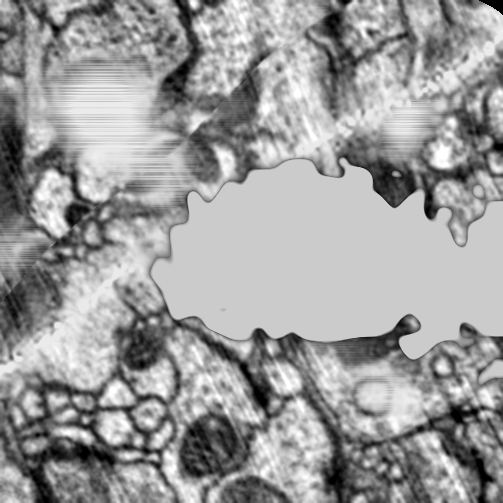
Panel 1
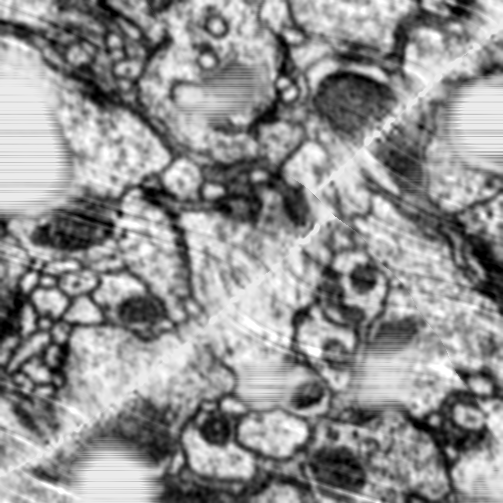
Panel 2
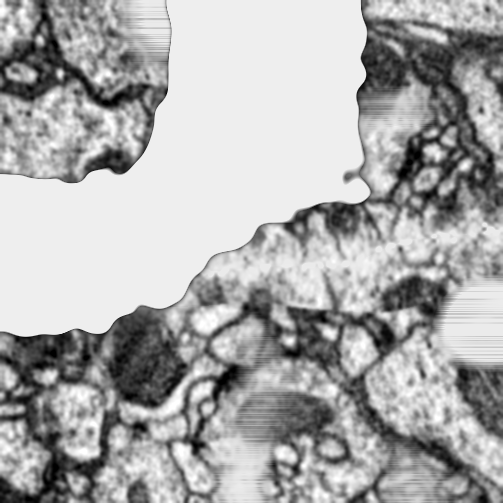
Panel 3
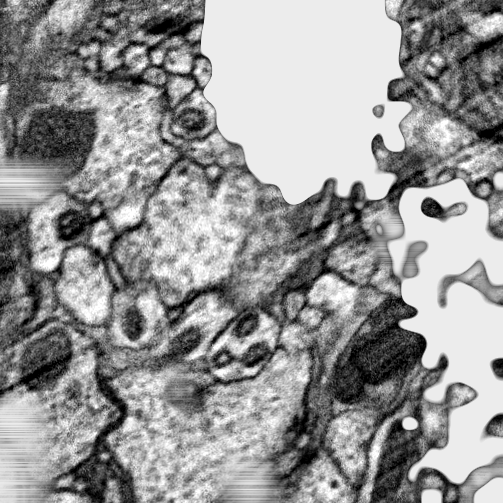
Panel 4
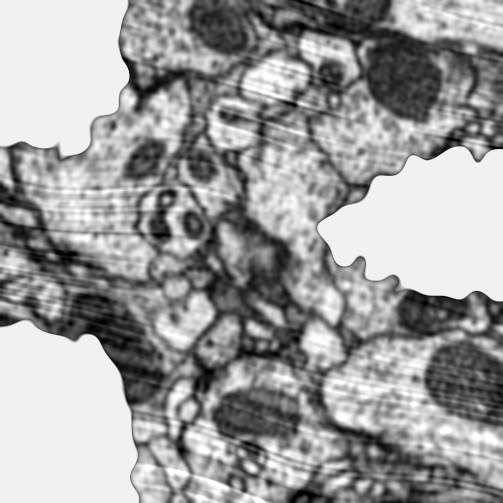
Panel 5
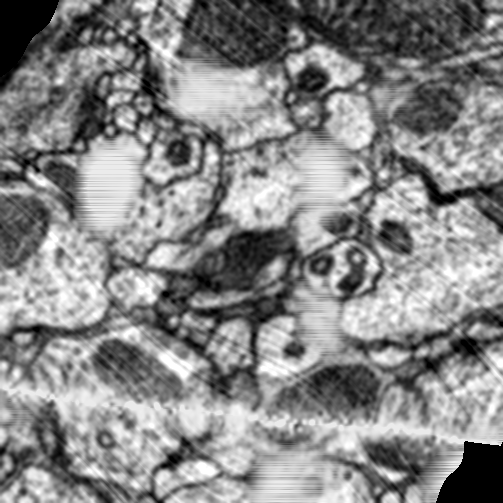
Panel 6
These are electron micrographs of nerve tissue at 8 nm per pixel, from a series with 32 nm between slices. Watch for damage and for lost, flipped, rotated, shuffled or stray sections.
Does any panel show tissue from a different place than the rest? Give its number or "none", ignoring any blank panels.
none

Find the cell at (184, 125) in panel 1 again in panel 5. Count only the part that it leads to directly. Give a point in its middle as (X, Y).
(214, 182)

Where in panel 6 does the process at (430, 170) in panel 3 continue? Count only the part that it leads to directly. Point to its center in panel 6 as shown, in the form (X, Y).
(129, 80)

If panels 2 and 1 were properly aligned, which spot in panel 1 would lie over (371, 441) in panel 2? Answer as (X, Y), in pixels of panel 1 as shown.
(146, 64)

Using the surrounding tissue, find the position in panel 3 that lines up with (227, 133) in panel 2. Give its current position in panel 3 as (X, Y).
(301, 396)

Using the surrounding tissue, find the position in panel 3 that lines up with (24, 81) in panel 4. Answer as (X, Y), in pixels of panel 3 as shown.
(446, 61)

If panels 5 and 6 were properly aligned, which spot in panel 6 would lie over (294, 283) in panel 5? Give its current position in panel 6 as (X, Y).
(208, 264)

